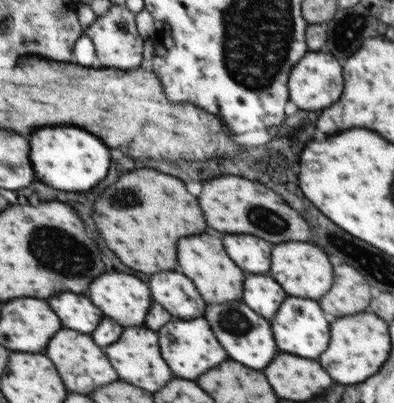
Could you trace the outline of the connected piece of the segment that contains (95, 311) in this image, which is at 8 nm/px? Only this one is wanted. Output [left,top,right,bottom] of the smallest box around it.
[49,294,103,334]

